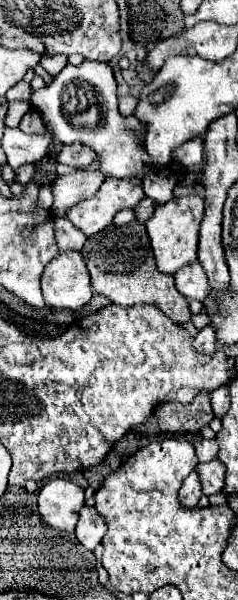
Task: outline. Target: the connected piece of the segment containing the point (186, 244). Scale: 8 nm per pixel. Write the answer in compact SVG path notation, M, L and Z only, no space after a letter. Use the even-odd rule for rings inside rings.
M196 194L190 196L174 196L166 204L158 206L154 214L146 220L146 230L150 236L150 244L156 256L156 266L164 274L174 274L178 268L196 260L198 250L198 230L204 214L204 200Z

